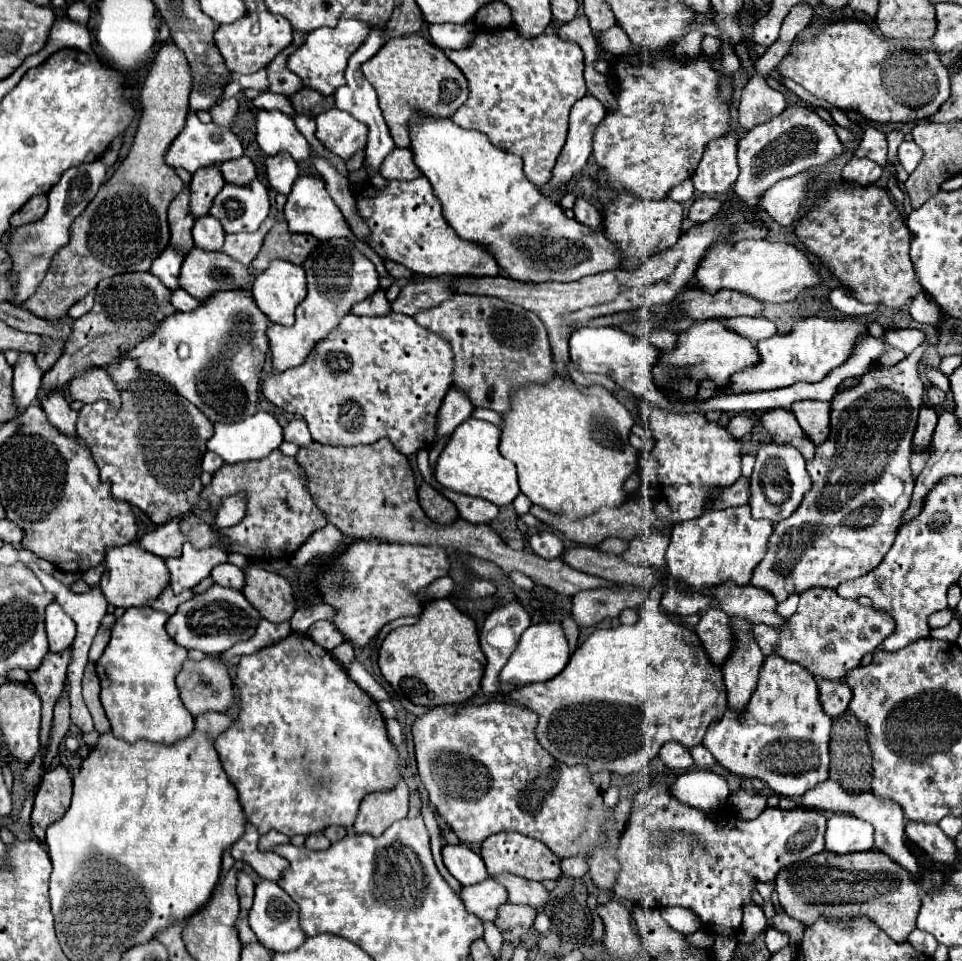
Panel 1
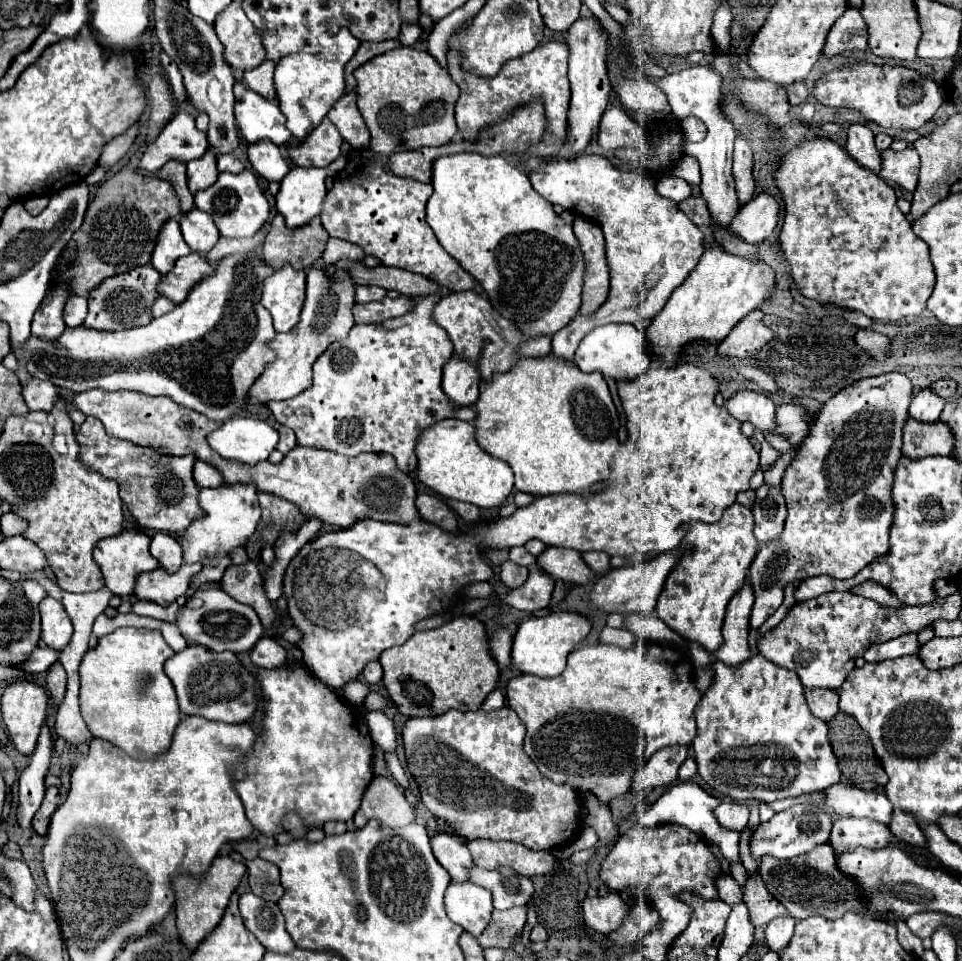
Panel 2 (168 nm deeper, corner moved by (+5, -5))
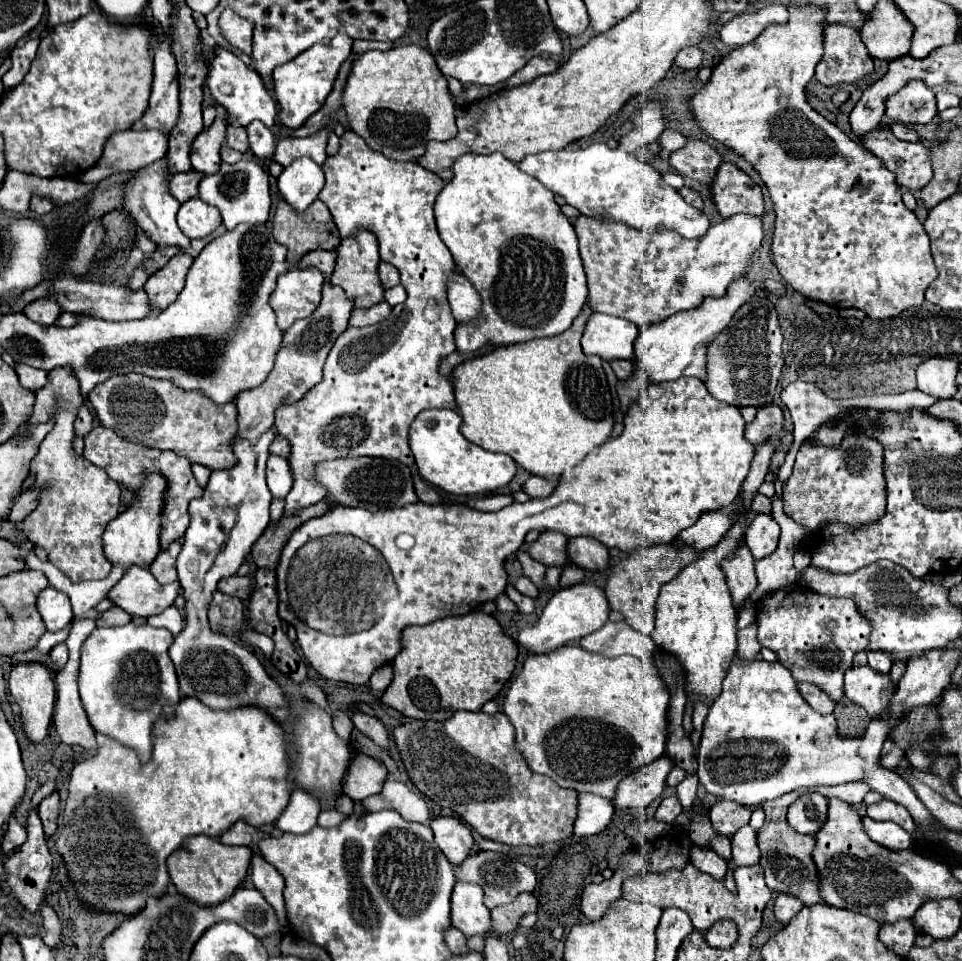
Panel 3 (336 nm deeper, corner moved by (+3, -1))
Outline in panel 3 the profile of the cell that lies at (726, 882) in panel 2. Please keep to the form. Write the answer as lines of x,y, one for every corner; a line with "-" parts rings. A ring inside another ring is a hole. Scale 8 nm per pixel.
694,846
694,848
692,848
692,854
690,854
690,860
692,860
692,864
694,864
698,870
702,870
702,872
710,874
712,878
724,882
726,872
728,872
728,864
726,864
726,860
724,860
722,856
718,856
714,850

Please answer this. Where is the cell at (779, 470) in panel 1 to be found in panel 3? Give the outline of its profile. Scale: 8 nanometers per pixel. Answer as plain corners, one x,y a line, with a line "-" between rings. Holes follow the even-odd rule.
756,514
750,528
746,530
746,546
750,548
754,558
764,558
772,554
778,546
780,526
770,514

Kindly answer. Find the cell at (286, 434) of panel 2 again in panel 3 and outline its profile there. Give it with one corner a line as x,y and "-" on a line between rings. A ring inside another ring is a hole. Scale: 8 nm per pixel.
276,434
272,446
270,446
270,454
278,454
278,456
290,456
290,444
288,440
284,440
284,436

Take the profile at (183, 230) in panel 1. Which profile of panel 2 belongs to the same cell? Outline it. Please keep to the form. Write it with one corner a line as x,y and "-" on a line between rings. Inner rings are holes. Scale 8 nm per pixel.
180,160
166,162
160,170
150,174
150,178
160,178
160,180
166,180
174,186
174,190
178,192
178,198
180,198
182,212
188,212
194,206
194,198
188,190
188,184
186,184
186,164
182,164

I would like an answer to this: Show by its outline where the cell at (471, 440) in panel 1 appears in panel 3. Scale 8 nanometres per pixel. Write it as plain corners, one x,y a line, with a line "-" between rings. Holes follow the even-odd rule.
432,408
416,416
416,420
410,426
410,450
416,458
416,466
422,478
434,486
440,486
450,494
488,494
508,486
516,474
516,462
506,454
494,454
472,444
470,440
464,438
464,434
460,432
460,426
462,426
462,418
458,416
456,410
448,410
448,408
442,408
442,410

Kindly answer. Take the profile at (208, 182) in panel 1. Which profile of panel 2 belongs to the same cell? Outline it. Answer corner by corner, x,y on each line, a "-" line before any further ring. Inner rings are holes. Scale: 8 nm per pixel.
208,148
202,158
188,162
188,186
190,186
192,194
212,186
216,182
216,178
218,178
218,170
216,170
214,148

